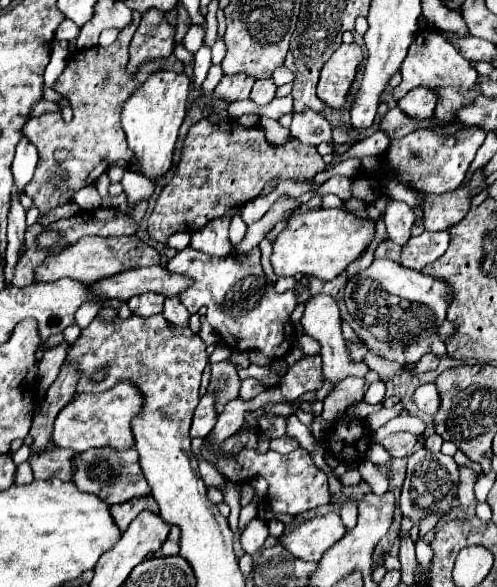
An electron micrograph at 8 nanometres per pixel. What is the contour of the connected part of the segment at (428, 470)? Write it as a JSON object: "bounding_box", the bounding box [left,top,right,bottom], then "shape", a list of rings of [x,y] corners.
{"bounding_box":[400,450,458,522],"shape":[[[418,450],[408,458],[408,470],[400,494],[400,510],[406,518],[418,522],[428,512],[448,510],[450,502],[456,496],[456,490],[458,490],[458,464],[454,462],[454,458],[444,454],[434,454],[428,450]]]}

